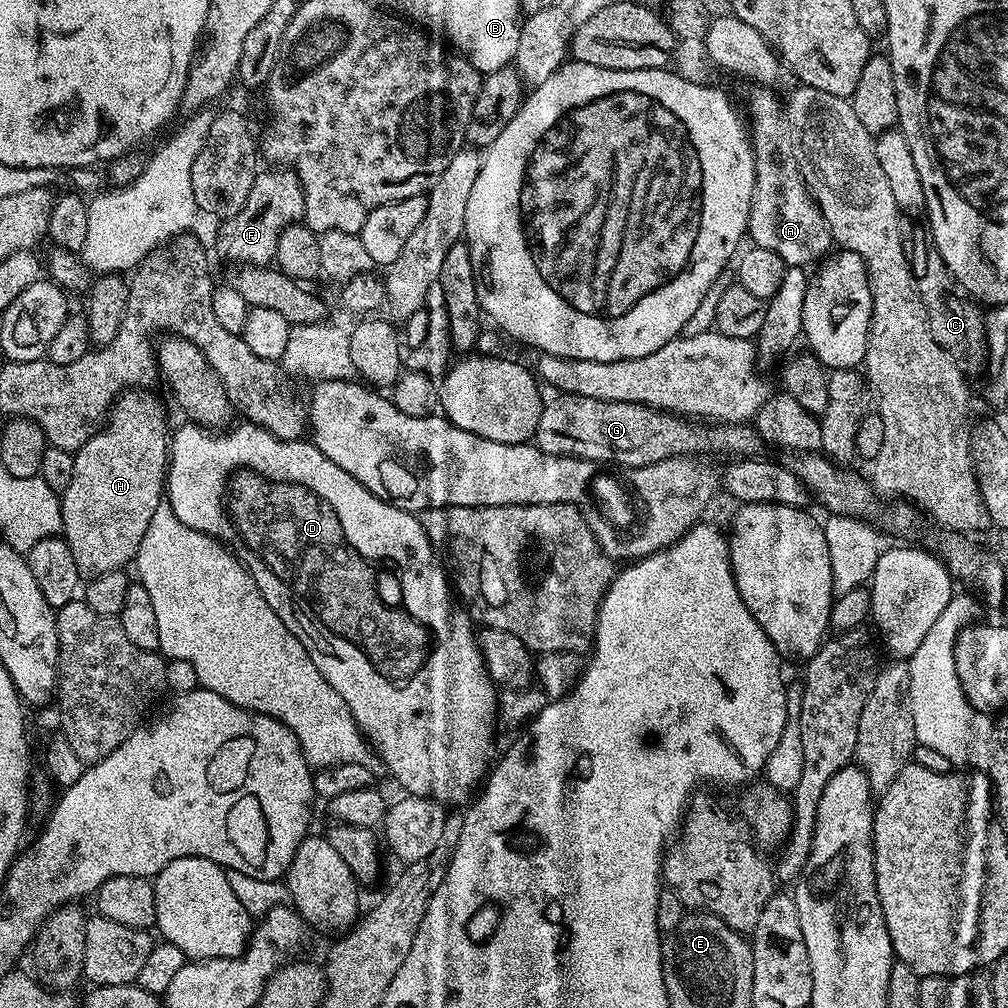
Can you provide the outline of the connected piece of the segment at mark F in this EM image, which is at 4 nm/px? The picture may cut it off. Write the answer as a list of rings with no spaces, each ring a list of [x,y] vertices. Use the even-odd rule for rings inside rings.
[[[291,170],[257,171],[254,186],[250,186],[250,195],[246,206],[238,210],[230,219],[219,225],[220,233],[216,236],[216,248],[236,266],[254,264],[268,266],[275,261],[278,238],[288,224],[304,219],[304,191],[300,179]]]

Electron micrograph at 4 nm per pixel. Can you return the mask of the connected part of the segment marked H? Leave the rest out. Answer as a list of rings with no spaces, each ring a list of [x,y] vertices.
[[[129,390],[116,397],[102,430],[95,432],[74,454],[74,478],[70,478],[70,486],[66,486],[60,496],[64,523],[62,535],[84,578],[110,574],[110,570],[121,570],[131,565],[154,510],[166,496],[170,459],[168,416],[158,397],[143,396],[142,393]]]

